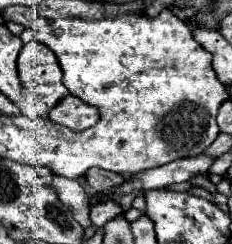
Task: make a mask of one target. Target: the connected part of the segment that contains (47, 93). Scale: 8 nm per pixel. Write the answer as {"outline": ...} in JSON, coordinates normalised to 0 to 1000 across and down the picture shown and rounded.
{"outline":[[[129,168],[95,193],[78,234],[78,316],[129,398],[129,463],[147,480],[198,488],[207,455],[293,389],[241,225],[172,168]]]}

